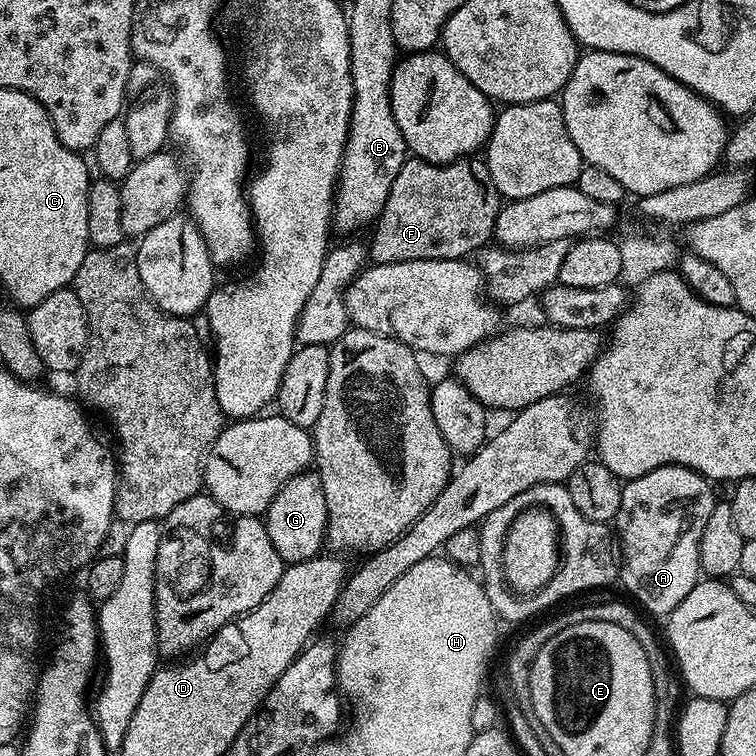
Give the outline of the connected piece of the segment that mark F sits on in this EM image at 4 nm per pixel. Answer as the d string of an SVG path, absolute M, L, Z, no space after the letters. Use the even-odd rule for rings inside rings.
M415 158L405 159L402 170L398 170L398 178L394 178L394 186L390 186L390 194L386 198L386 206L380 211L379 216L374 221L376 229L372 232L372 244L367 245L368 254L372 264L393 264L394 262L414 262L415 260L462 260L471 257L473 254L479 253L493 239L494 236L494 207L488 201L488 196L484 193L485 181L479 180L487 177L488 166L483 159L465 158L463 160L452 160L448 164L431 164L425 160L417 160Z

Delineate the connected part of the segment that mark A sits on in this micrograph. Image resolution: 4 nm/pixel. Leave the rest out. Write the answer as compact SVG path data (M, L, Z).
M677 464L650 470L650 474L642 474L623 485L622 506L618 506L614 521L622 557L619 583L624 584L633 596L631 599L645 613L667 618L678 602L700 583L702 530L706 530L710 510L718 502L712 488L715 488L713 481L693 468Z

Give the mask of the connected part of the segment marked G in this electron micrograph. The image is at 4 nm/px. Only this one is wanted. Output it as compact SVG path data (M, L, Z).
M309 470L290 478L284 483L282 490L276 492L276 497L270 502L268 511L264 513L262 519L270 534L270 542L274 542L274 550L278 550L285 565L306 562L321 555L326 544L328 515L326 494L322 490L319 475Z

